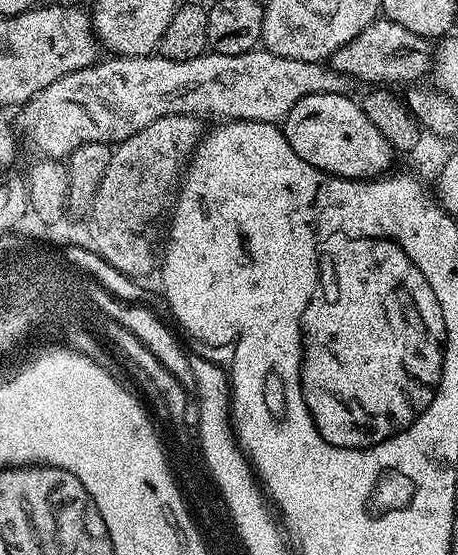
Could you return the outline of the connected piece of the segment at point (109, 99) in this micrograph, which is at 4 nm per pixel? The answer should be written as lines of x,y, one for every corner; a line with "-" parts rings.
256,48
238,54
225,56
208,52
193,60
169,60
162,56
118,57
107,56
89,68
69,72
61,80
53,80
37,97
31,99
18,111
18,129
23,129
27,142
36,150
36,155
56,160
66,159
77,148
94,142
118,144
129,140
141,128
149,128
153,120
161,120
170,114
212,114
215,120
242,120
244,122
282,123
287,113
305,96
314,94
352,93
352,79
337,72
330,64
289,60
277,56
266,48

